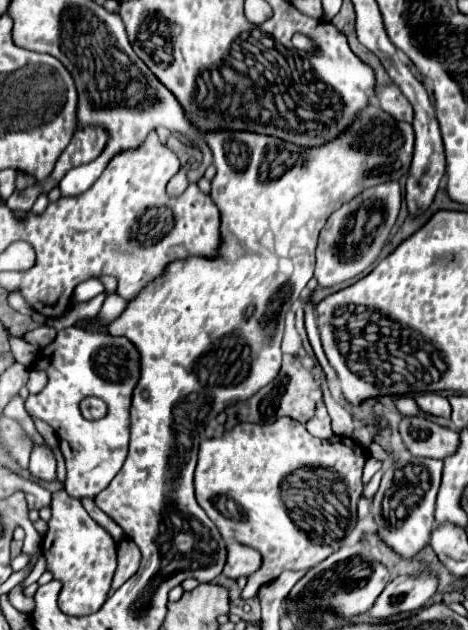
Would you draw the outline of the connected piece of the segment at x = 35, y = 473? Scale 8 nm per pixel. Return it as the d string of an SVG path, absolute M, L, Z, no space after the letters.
M45 446L33 448L29 472L31 472L33 478L43 480L43 482L57 480L57 474L55 474L55 458L53 458L53 454L51 454L49 448L45 448Z

